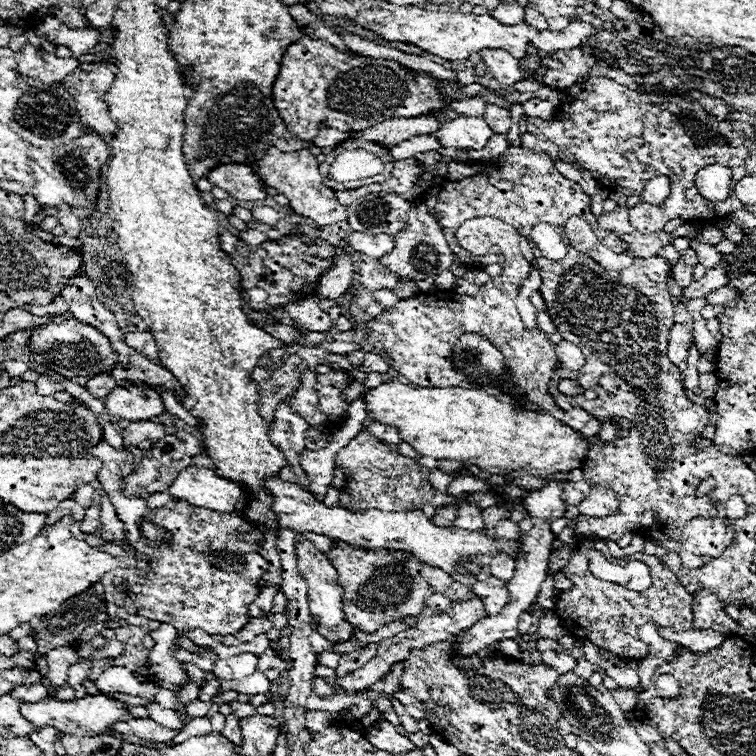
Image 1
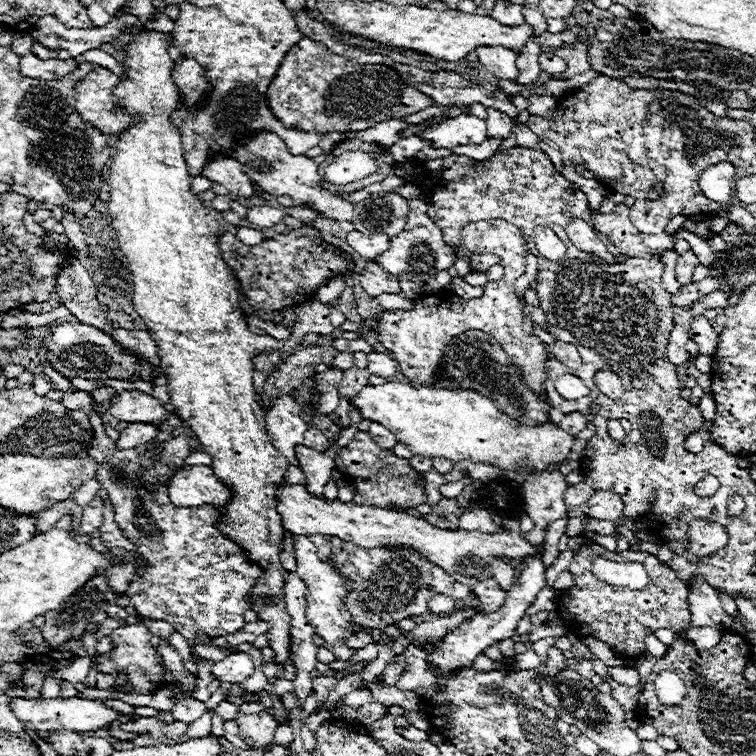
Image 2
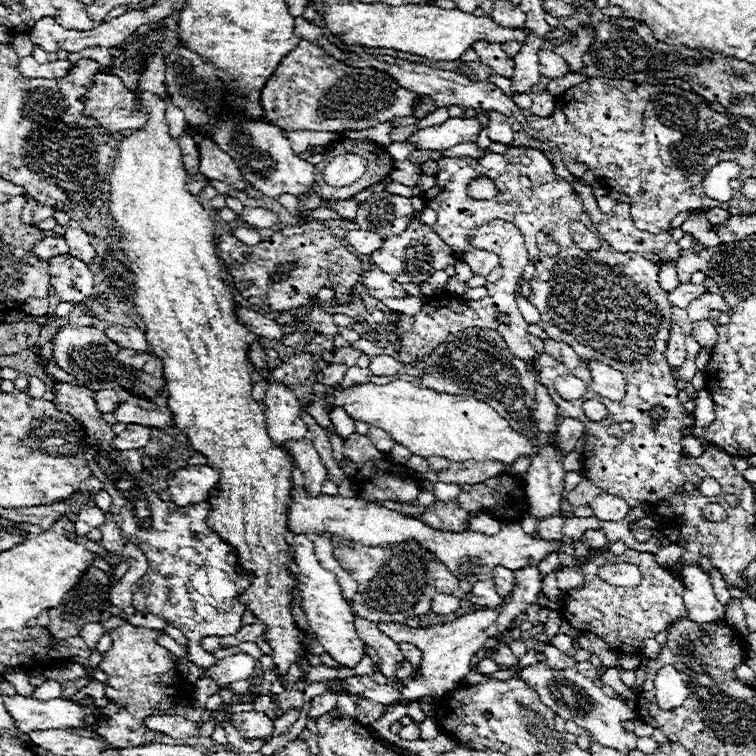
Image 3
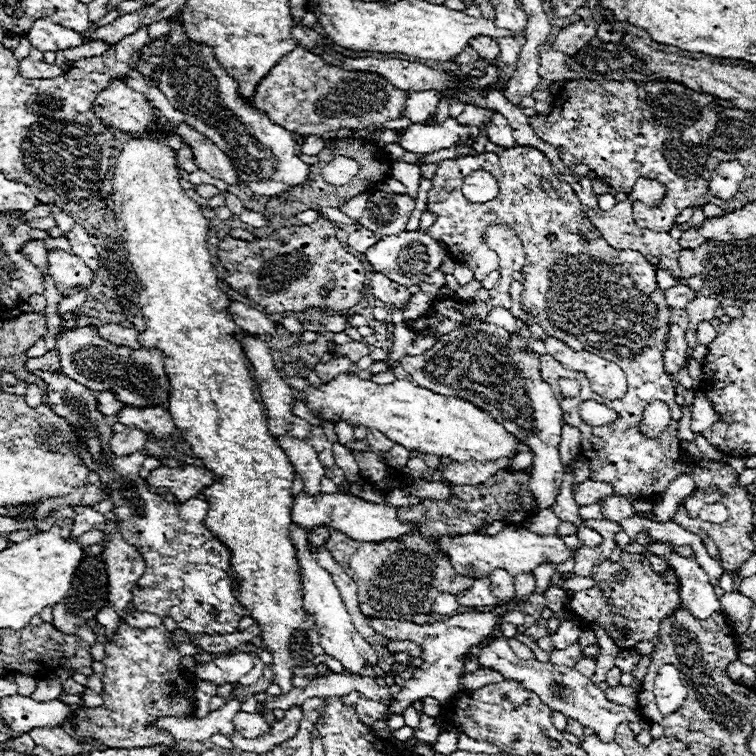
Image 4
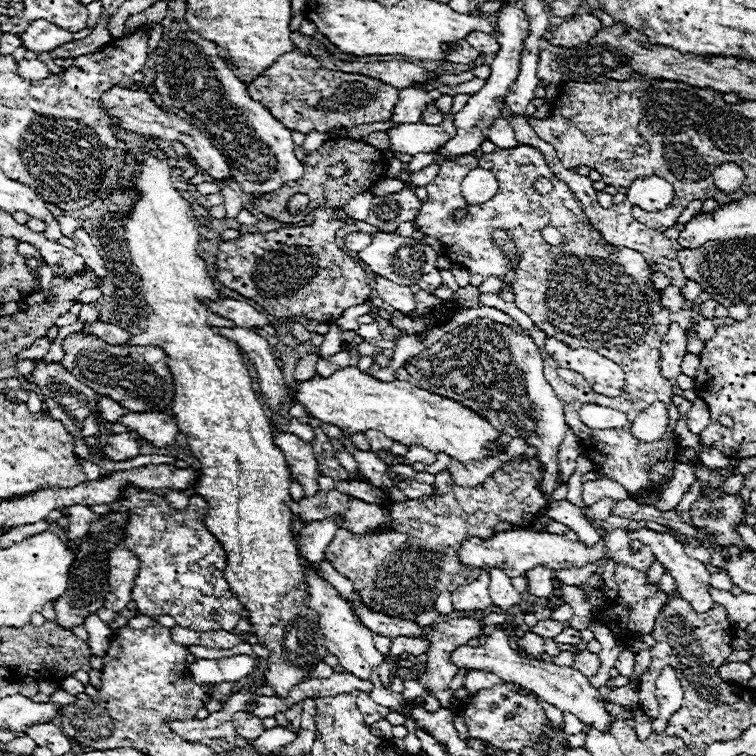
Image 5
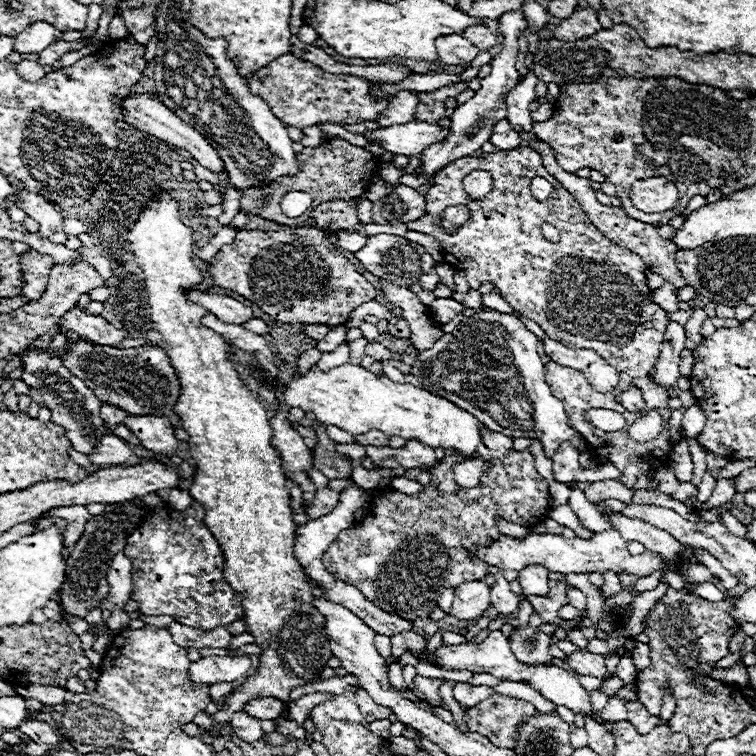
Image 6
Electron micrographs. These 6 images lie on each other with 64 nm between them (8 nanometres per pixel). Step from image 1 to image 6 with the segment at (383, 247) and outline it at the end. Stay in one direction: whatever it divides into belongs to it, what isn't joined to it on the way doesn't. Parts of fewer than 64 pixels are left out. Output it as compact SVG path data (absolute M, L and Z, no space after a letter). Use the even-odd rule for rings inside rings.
M344 230L336 232L336 244L342 246L344 250L348 250L348 252L360 250L366 242L368 242L368 238L366 236L360 236L358 232L344 232Z

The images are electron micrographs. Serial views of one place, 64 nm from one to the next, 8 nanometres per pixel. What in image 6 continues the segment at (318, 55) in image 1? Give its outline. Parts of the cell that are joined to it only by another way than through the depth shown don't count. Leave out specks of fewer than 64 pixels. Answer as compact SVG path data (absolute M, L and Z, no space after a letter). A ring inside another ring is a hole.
M284 54L272 60L268 66L260 68L256 74L248 76L248 86L252 86L254 94L260 94L264 102L268 102L272 114L280 118L286 126L294 128L308 128L320 124L360 124L366 120L376 120L382 114L392 98L388 100L374 100L370 90L372 82L348 76L348 74L330 74L320 70L312 62L304 62L294 54Z

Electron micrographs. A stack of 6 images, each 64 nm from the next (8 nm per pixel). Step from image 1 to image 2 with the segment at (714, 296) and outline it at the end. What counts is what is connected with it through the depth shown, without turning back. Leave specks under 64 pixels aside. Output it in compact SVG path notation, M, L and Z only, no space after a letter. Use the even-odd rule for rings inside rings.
M716 290L712 294L706 294L698 302L704 302L706 308L726 308L728 306L728 294L722 292L722 290Z

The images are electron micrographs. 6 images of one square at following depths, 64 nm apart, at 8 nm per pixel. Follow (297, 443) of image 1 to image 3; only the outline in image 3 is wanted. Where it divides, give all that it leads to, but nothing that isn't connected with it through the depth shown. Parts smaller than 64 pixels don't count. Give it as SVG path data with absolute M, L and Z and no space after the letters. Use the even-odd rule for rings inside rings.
M270 382L262 402L266 410L268 434L272 434L276 446L284 448L288 440L304 440L308 428L300 418L302 406L290 388Z

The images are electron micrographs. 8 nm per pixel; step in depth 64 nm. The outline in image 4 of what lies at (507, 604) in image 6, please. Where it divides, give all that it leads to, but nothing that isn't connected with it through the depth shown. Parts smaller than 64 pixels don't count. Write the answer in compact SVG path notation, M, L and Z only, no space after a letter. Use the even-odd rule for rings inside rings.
M496 568L496 570L490 574L490 582L492 582L492 594L494 594L498 600L506 602L506 600L510 600L510 598L514 596L512 576L510 576L506 570Z

